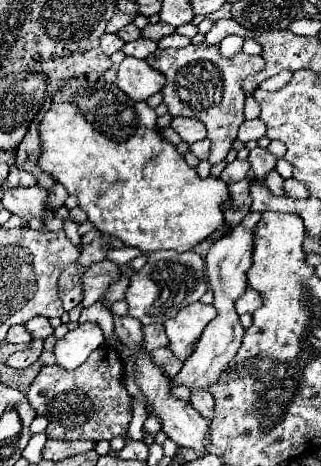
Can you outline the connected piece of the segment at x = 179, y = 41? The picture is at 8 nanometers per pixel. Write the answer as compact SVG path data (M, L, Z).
M171 34L171 36L165 36L165 38L159 42L159 48L181 48L181 46L187 46L189 42L191 42L191 38L187 38L187 36Z

